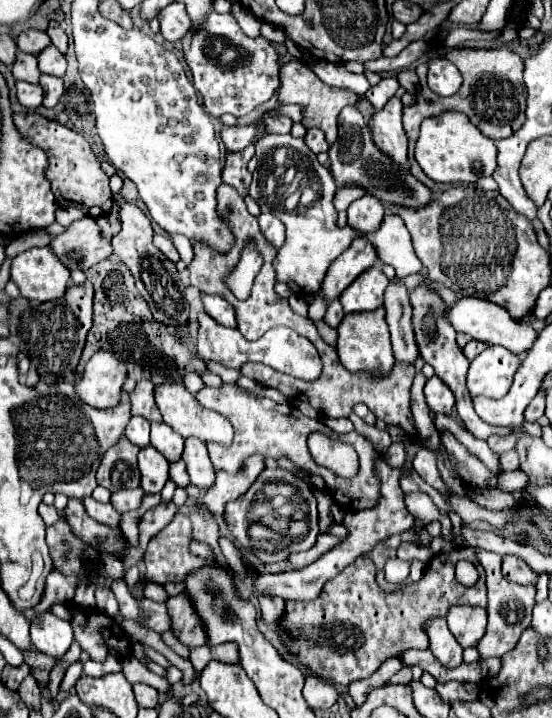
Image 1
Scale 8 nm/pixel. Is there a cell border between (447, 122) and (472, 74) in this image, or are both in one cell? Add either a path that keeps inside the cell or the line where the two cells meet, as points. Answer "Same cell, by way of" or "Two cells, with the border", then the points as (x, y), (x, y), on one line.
Two cells, with the border (416, 141), (419, 139), (420, 127), (424, 119), (440, 116), (443, 112), (448, 111), (463, 112), (485, 136), (495, 141)

